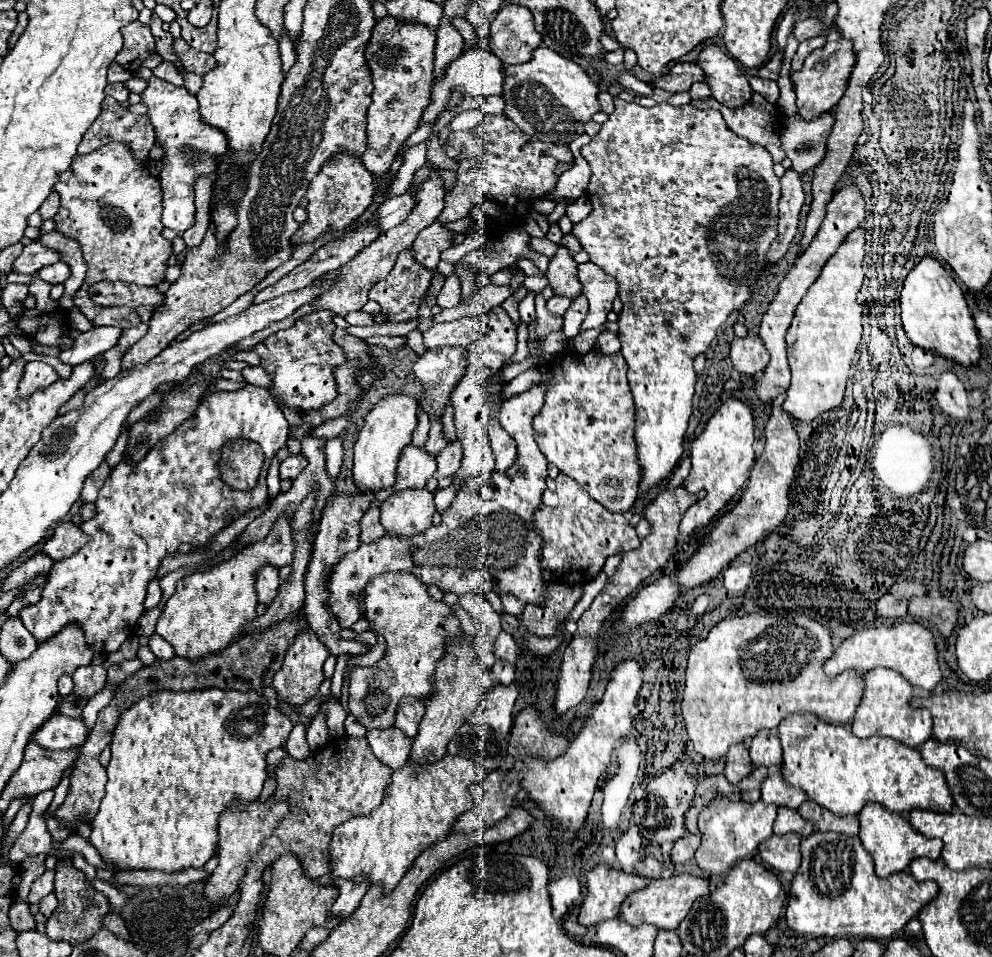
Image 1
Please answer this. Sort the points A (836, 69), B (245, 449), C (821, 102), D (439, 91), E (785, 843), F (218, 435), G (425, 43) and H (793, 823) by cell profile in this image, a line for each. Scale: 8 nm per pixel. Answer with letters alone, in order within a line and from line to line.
A C
B
D
E
F
G
H

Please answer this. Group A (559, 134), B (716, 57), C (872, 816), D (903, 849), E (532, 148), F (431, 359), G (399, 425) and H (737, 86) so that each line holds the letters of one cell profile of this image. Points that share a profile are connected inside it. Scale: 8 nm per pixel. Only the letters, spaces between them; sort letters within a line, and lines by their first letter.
A
B H
C D
E
F
G

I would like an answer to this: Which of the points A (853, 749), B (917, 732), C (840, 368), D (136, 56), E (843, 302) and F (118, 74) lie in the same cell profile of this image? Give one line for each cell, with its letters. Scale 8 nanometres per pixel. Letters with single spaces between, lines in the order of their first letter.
A
B
C E
D
F

